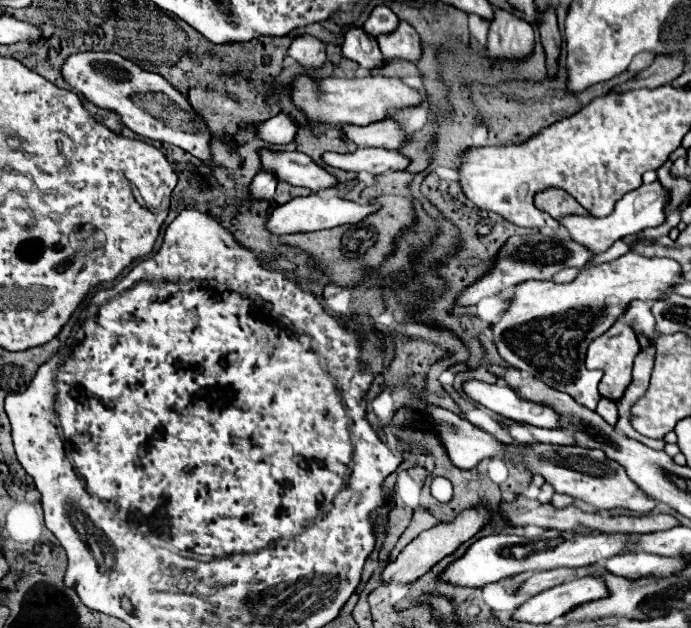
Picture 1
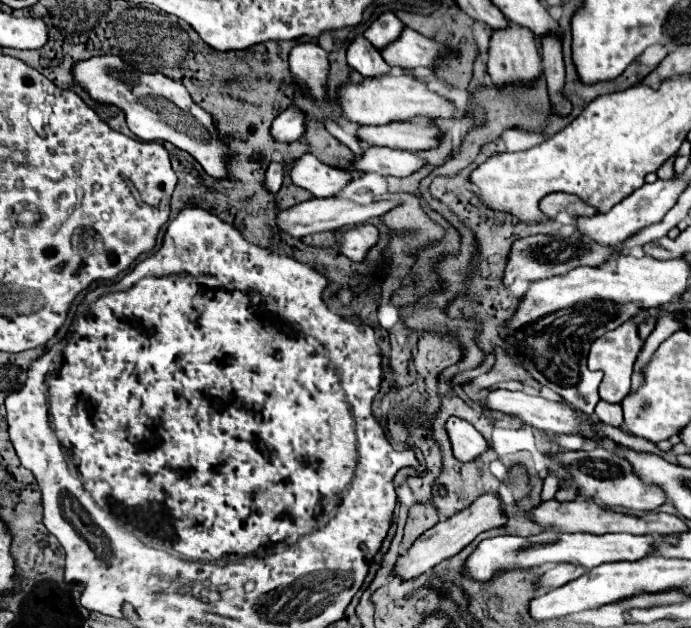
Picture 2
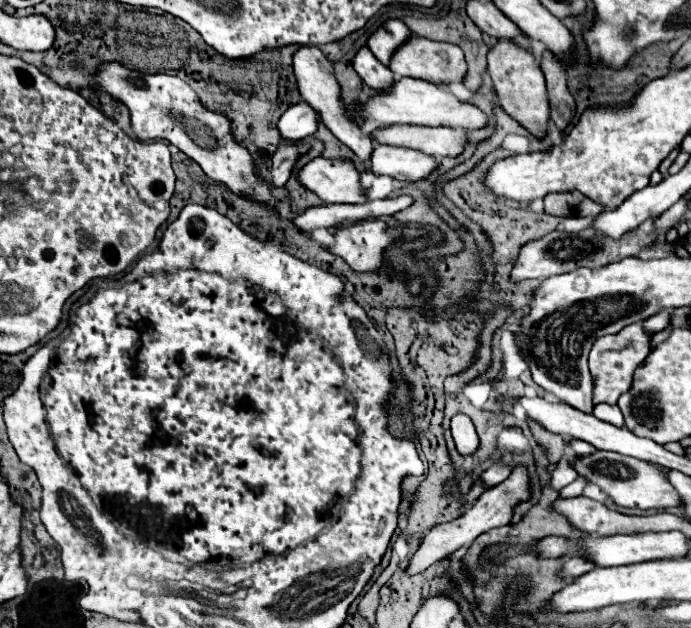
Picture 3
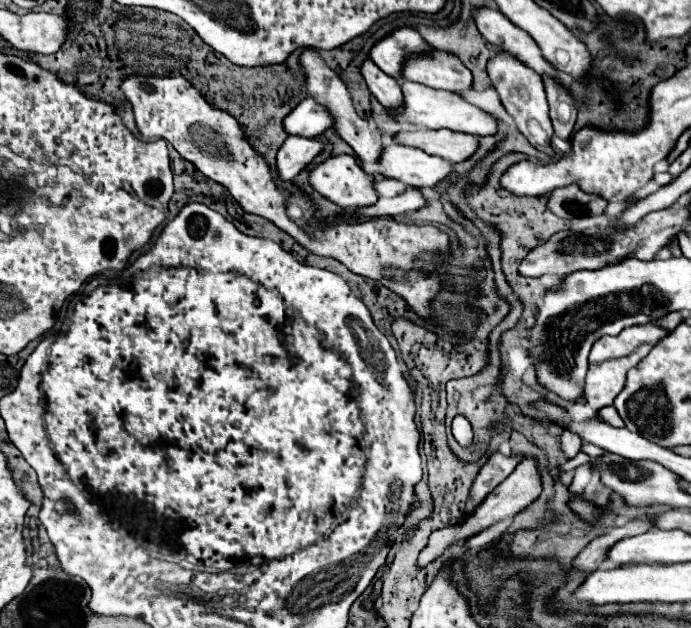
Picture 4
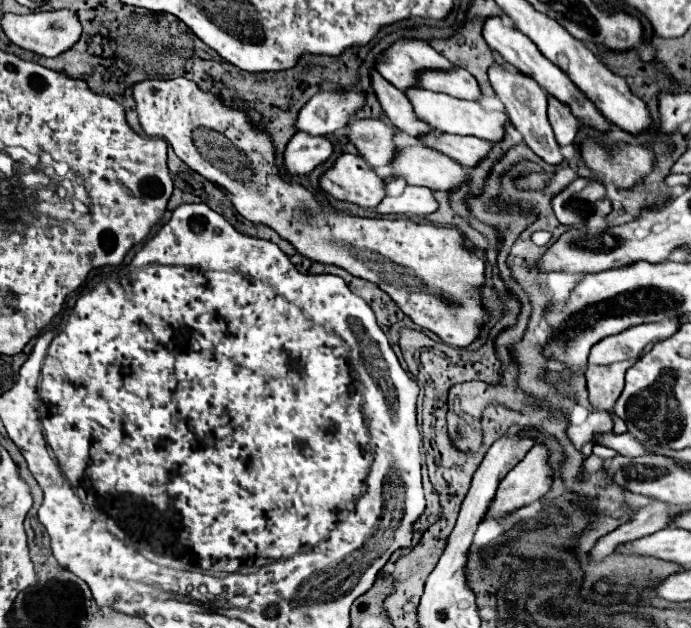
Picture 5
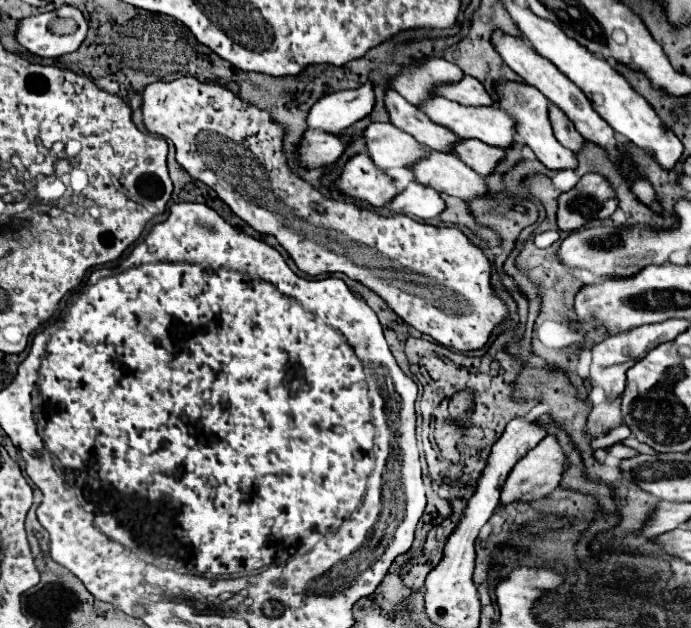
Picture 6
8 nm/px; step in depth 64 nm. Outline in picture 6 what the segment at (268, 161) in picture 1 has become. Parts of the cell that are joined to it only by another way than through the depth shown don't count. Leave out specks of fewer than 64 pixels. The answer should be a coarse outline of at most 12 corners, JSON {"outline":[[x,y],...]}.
{"outline":[[368,154],[352,156],[334,186],[374,208],[396,196]]}

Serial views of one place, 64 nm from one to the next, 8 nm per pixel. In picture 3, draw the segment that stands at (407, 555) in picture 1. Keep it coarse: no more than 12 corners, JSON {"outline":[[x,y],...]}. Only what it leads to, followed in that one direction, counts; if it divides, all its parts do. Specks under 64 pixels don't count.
{"outline":[[512,470],[464,516],[430,528],[408,574],[506,526],[514,504],[528,500],[528,474]]}

